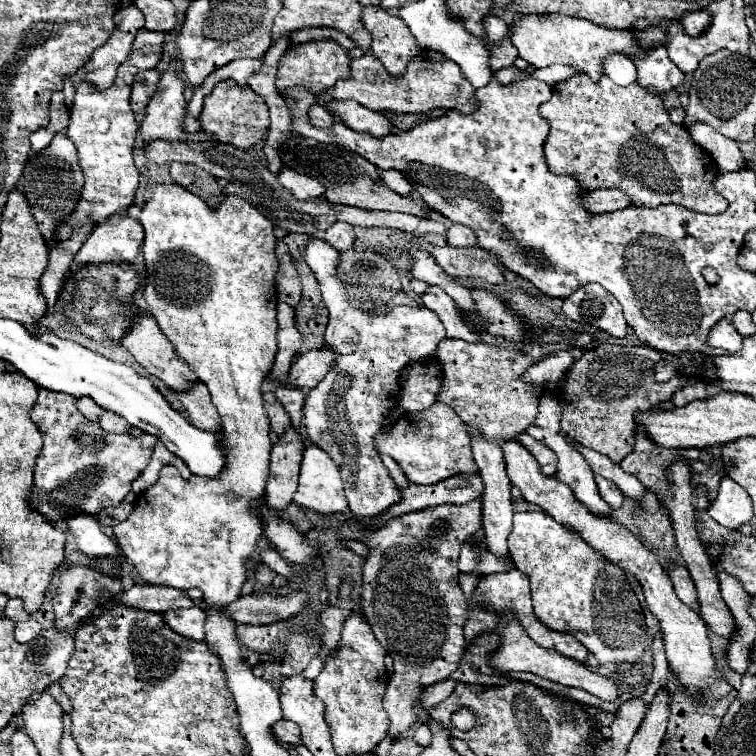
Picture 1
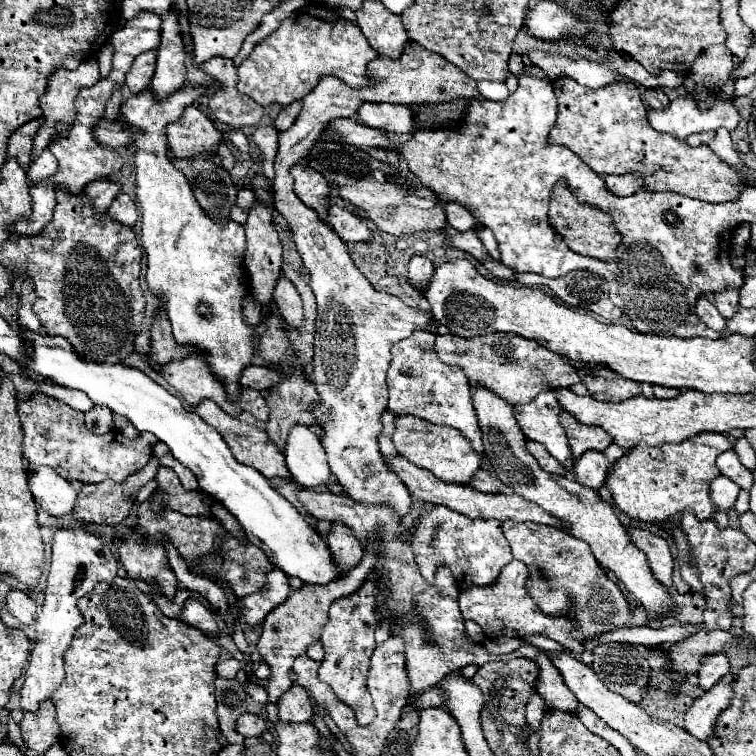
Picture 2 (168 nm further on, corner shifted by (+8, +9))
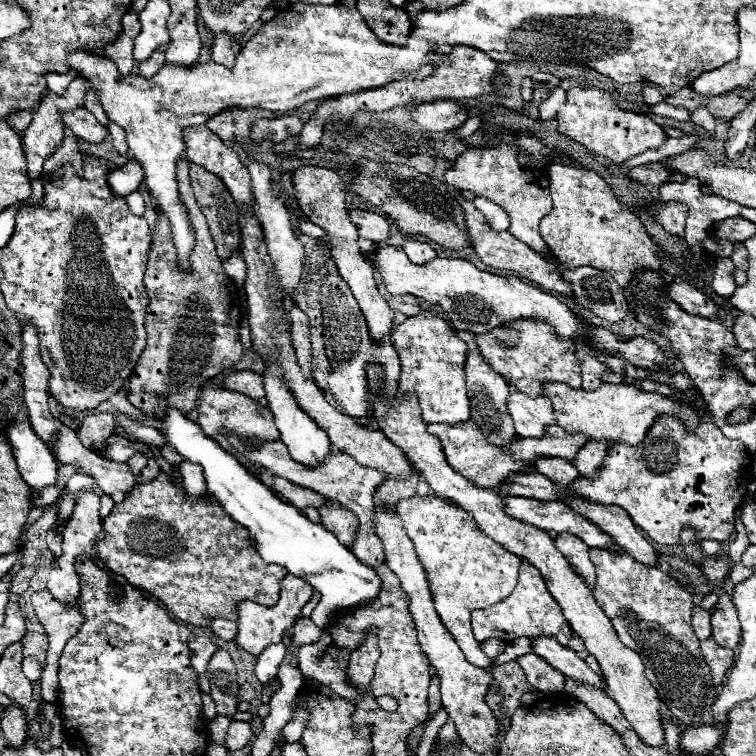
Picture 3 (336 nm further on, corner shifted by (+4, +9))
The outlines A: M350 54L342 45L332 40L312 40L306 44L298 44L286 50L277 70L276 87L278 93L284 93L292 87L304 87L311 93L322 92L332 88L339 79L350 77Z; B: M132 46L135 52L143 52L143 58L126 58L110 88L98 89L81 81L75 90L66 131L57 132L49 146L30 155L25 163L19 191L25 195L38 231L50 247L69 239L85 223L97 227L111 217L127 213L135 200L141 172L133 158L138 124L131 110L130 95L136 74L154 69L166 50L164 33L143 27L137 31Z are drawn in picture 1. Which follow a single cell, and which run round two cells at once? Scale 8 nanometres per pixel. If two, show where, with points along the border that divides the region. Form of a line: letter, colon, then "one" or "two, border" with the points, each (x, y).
A: one
B: two, border (66, 131), (76, 148), (83, 185), (75, 209), (56, 230), (57, 241)

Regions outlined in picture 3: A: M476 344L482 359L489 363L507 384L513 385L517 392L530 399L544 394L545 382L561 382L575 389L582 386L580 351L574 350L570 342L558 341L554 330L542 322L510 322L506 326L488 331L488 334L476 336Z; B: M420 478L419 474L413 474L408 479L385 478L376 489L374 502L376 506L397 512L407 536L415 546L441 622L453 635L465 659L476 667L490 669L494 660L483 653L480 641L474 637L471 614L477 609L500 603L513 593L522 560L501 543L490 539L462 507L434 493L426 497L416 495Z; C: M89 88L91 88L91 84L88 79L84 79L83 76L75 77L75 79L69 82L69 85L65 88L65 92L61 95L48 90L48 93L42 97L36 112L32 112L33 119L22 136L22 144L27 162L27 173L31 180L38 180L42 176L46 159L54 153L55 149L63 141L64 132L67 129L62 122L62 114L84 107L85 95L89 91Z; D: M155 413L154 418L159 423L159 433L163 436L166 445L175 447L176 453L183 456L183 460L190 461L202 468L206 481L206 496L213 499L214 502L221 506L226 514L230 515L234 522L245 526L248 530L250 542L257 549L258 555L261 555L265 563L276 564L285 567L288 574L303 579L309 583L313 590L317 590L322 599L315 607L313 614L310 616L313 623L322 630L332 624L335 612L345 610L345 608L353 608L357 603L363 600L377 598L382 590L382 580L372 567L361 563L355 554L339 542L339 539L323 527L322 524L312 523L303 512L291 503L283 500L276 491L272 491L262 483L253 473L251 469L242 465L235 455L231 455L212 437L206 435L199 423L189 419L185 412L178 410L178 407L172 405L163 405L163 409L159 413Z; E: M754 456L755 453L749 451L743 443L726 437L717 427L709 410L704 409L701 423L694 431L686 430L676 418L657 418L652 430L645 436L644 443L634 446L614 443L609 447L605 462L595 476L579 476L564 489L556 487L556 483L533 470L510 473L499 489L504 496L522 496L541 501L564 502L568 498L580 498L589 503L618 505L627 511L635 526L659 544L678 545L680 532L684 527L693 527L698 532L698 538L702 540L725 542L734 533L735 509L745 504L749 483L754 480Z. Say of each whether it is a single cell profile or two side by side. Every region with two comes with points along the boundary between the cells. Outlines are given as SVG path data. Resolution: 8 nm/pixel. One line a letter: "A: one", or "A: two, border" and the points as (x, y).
A: one
B: two, border (415, 494), (403, 498), (394, 508)
C: one
D: one
E: one

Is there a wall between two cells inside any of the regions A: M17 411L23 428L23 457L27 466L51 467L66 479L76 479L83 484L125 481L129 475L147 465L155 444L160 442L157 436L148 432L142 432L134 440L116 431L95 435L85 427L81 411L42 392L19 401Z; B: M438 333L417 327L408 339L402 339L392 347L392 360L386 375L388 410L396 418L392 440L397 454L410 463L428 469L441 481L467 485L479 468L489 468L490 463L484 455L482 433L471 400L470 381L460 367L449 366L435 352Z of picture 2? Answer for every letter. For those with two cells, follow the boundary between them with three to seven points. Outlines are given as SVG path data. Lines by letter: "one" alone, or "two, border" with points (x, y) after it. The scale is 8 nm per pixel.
A: one
B: two, border (396, 418), (402, 414), (412, 414), (435, 424), (457, 428), (481, 456), (482, 467)

